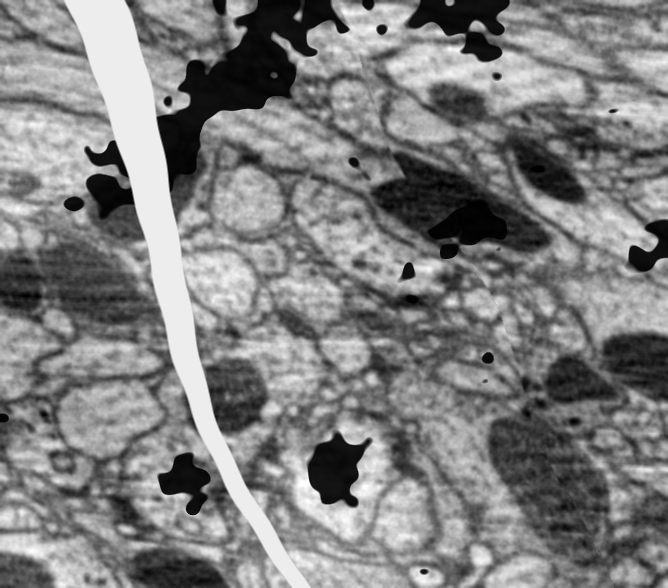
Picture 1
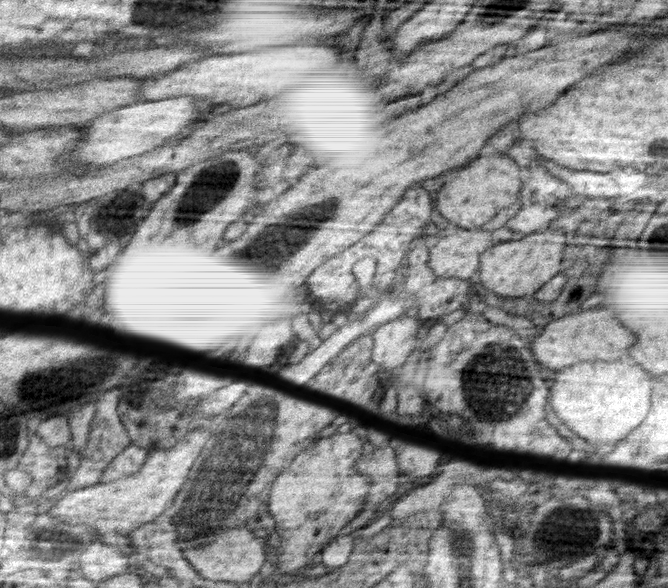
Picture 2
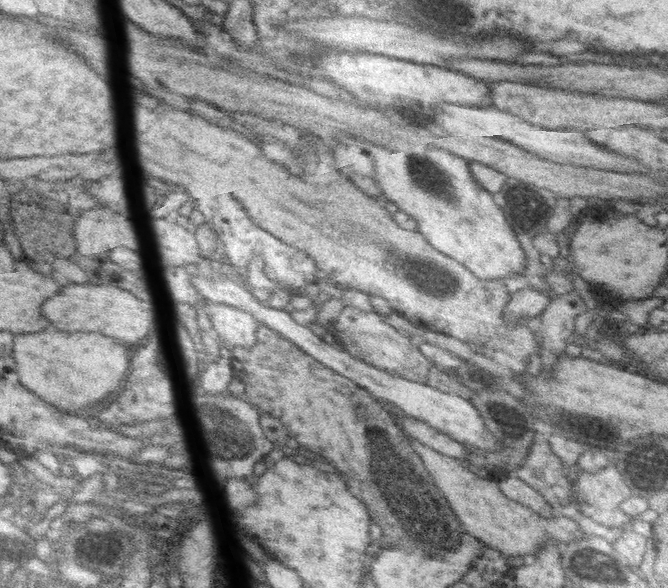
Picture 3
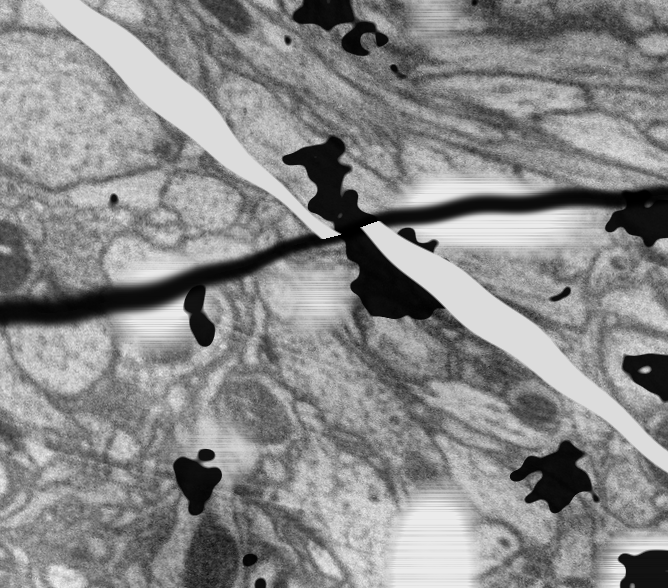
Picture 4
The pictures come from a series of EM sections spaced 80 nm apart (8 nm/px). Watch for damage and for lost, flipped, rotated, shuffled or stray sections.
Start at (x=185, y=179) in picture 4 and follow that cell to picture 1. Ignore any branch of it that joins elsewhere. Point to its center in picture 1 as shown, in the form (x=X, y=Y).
(x=248, y=199)

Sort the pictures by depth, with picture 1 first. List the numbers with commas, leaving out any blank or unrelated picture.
1, 2, 3, 4

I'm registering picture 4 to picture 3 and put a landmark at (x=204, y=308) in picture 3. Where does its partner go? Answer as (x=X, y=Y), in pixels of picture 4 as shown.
(x=249, y=281)

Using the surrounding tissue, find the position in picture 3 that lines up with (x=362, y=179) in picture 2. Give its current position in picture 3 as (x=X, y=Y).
(x=233, y=183)

